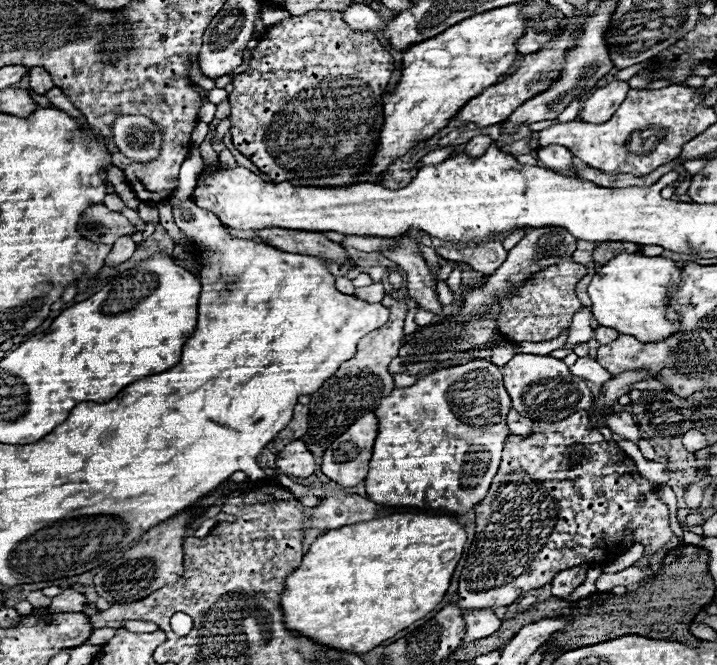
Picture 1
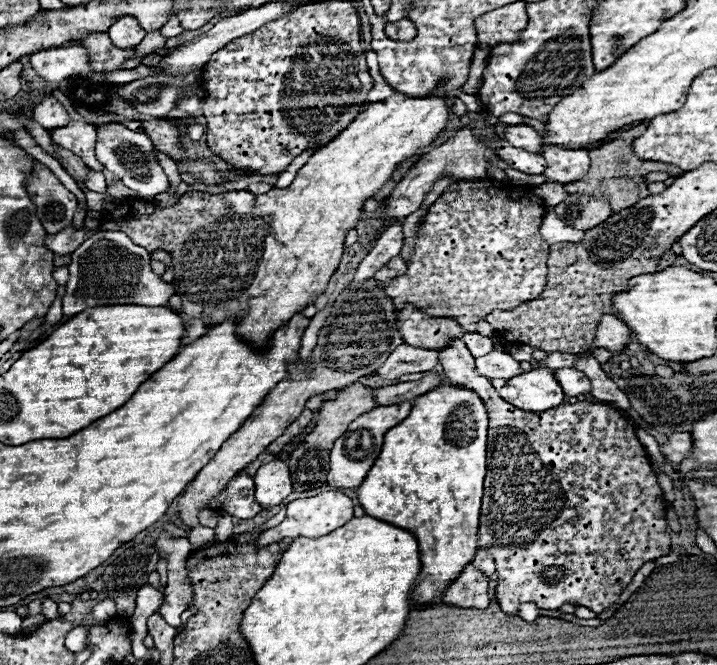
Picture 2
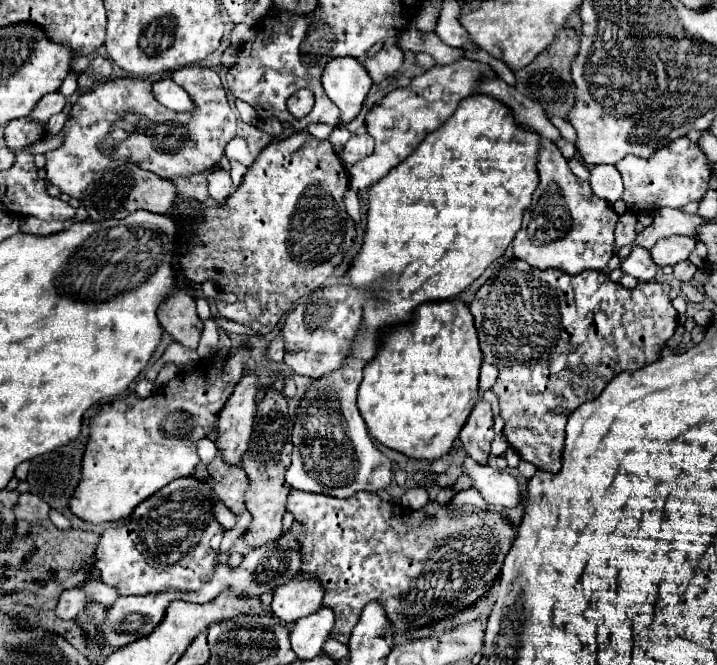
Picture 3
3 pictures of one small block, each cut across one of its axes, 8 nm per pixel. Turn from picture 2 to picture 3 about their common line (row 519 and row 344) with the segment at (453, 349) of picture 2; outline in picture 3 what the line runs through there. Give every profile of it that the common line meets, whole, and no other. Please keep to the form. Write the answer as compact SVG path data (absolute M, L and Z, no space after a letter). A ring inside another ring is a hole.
M508 260L504 262L496 274L492 274L476 292L476 298L470 304L470 310L474 314L474 322L476 322L476 330L478 330L478 338L480 338L480 348L484 352L484 360L492 362L494 366L498 366L500 376L496 380L496 384L492 386L492 392L498 394L500 398L500 416L504 418L504 436L508 440L508 444L518 452L518 456L522 460L532 462L536 468L540 470L548 470L548 472L558 472L560 470L560 454L564 448L564 426L566 426L566 418L570 412L574 412L580 404L594 400L604 388L606 384L620 372L618 368L626 368L626 370L640 370L652 362L656 362L660 358L662 348L666 346L666 340L674 334L674 328L678 324L678 312L674 310L672 302L670 302L670 286L668 284L660 284L660 282L638 282L636 288L624 288L620 282L612 282L608 278L608 274L604 272L594 272L594 270L584 270L576 276L570 276L566 272L560 270L538 270L532 268L530 264L524 264L522 260Z

